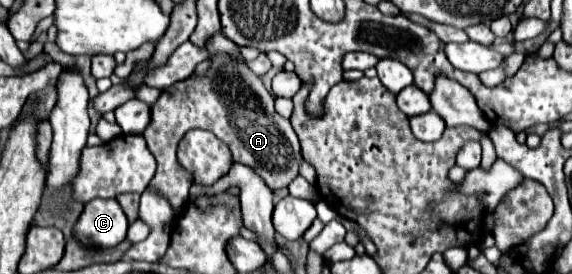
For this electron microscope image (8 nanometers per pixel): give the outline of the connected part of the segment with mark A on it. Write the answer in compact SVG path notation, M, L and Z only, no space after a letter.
M215 53L209 55L209 63L205 75L193 73L189 79L161 91L159 99L151 105L151 125L143 131L147 147L157 159L157 173L151 187L165 195L175 209L187 203L189 187L193 183L191 173L185 173L177 161L177 143L191 129L213 131L215 137L229 145L233 163L251 167L273 191L289 187L289 183L299 175L299 163L303 159L299 139L289 119L283 119L273 109L273 95L265 89L261 77L251 73L241 57Z

